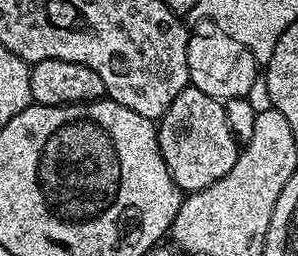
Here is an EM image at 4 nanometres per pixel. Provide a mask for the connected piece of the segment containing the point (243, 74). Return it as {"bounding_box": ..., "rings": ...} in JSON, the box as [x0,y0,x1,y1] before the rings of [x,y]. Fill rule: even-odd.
{"bounding_box":[187,19,260,102],"rings":[[[201,19],[198,24],[187,42],[187,66],[191,85],[211,98],[223,102],[230,102],[236,98],[247,99],[251,85],[260,76],[260,68],[253,53],[230,36],[226,36],[208,19]]]}

